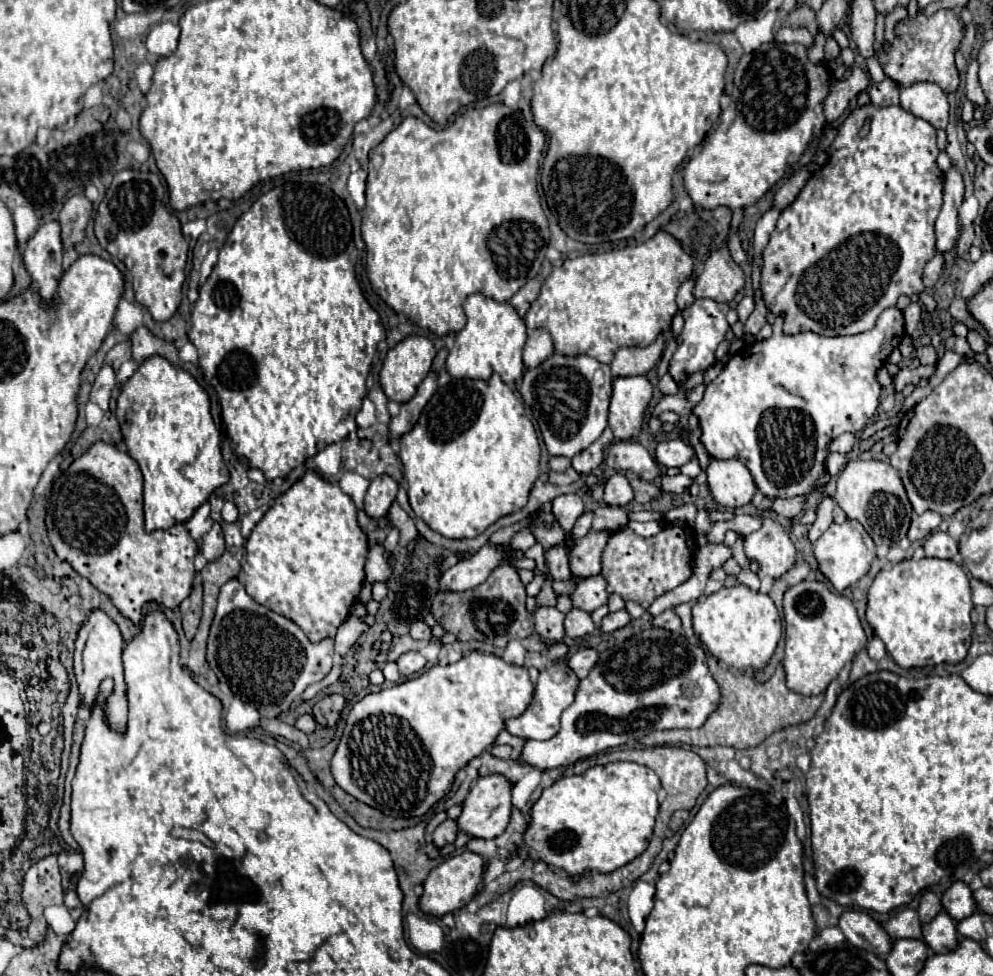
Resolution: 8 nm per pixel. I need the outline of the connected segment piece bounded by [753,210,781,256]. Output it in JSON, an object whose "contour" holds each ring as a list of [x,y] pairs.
{"contour":[[[769,210],[759,218],[759,222],[755,226],[755,236],[753,236],[753,252],[755,252],[755,256],[759,256],[765,250],[765,246],[769,242],[769,236],[775,230],[779,214],[781,214],[779,210]]]}

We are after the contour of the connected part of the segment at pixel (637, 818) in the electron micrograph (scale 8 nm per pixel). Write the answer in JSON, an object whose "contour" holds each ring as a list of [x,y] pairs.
{"contour":[[[611,762],[579,776],[561,778],[533,804],[531,826],[521,848],[529,852],[529,858],[557,866],[571,878],[589,870],[613,872],[645,852],[659,810],[659,788],[657,774],[635,762]]]}

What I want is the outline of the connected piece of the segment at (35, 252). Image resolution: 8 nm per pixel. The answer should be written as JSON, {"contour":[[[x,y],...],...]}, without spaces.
{"contour":[[[47,222],[35,232],[23,252],[23,262],[33,280],[33,288],[45,302],[51,302],[57,292],[57,284],[63,274],[61,258],[63,246],[59,222]]]}

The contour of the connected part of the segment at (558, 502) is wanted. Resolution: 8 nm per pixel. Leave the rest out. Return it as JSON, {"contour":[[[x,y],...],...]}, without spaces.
{"contour":[[[563,494],[553,500],[553,516],[559,526],[569,534],[575,520],[583,514],[583,500],[579,494]]]}

